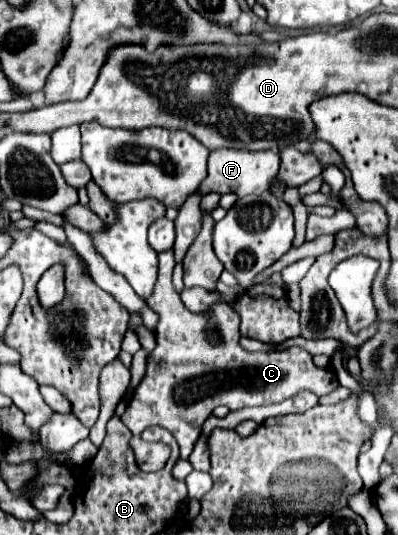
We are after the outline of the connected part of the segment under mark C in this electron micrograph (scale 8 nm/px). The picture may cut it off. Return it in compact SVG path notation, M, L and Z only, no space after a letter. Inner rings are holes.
M168 250L168 252L160 252L160 254L158 254L158 280L156 280L156 286L154 286L154 294L146 300L146 304L160 316L160 322L158 322L158 328L156 328L156 342L158 342L158 344L156 344L156 350L148 356L146 374L144 374L142 382L138 384L138 388L134 390L134 396L132 396L128 408L126 408L124 416L122 416L124 424L132 430L134 436L138 436L138 434L140 434L144 428L148 428L148 426L162 426L162 428L166 428L166 430L176 438L176 442L178 442L178 446L180 446L180 458L186 460L186 458L190 456L192 448L194 448L194 442L198 440L198 436L200 436L200 432L202 432L202 422L212 414L212 410L214 410L216 406L228 406L230 410L240 410L240 408L246 408L246 406L266 406L266 404L276 404L276 402L282 402L282 400L286 400L286 398L298 394L300 390L312 390L312 392L316 392L316 396L324 396L324 394L332 392L334 388L338 388L338 380L336 380L334 372L332 372L332 370L320 370L320 368L316 368L316 366L312 364L312 354L306 352L306 350L302 350L302 348L298 348L298 346L294 346L294 348L286 348L286 350L270 350L270 352L248 352L248 350L244 350L244 348L240 346L240 332L238 332L240 316L238 316L228 304L224 304L224 302L216 302L216 304L212 304L212 306L208 308L206 314L194 314L194 312L190 312L190 310L182 304L180 296L176 294L176 290L174 290L174 286L172 286L172 268L174 268L174 264L176 264L176 260L174 260L174 256L172 256L172 250ZM206 332L210 332L210 334L218 334L218 340L220 340L220 342L218 342L218 344L212 344L212 342L208 340Z

